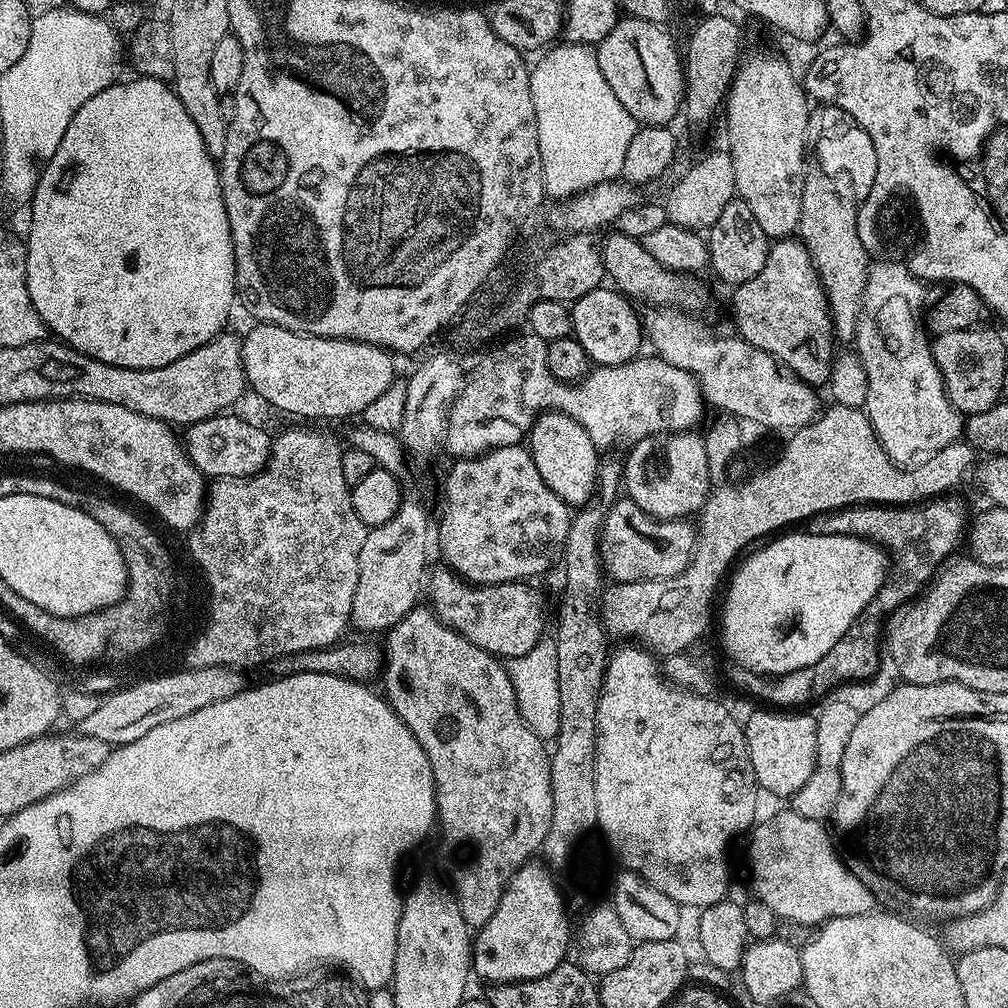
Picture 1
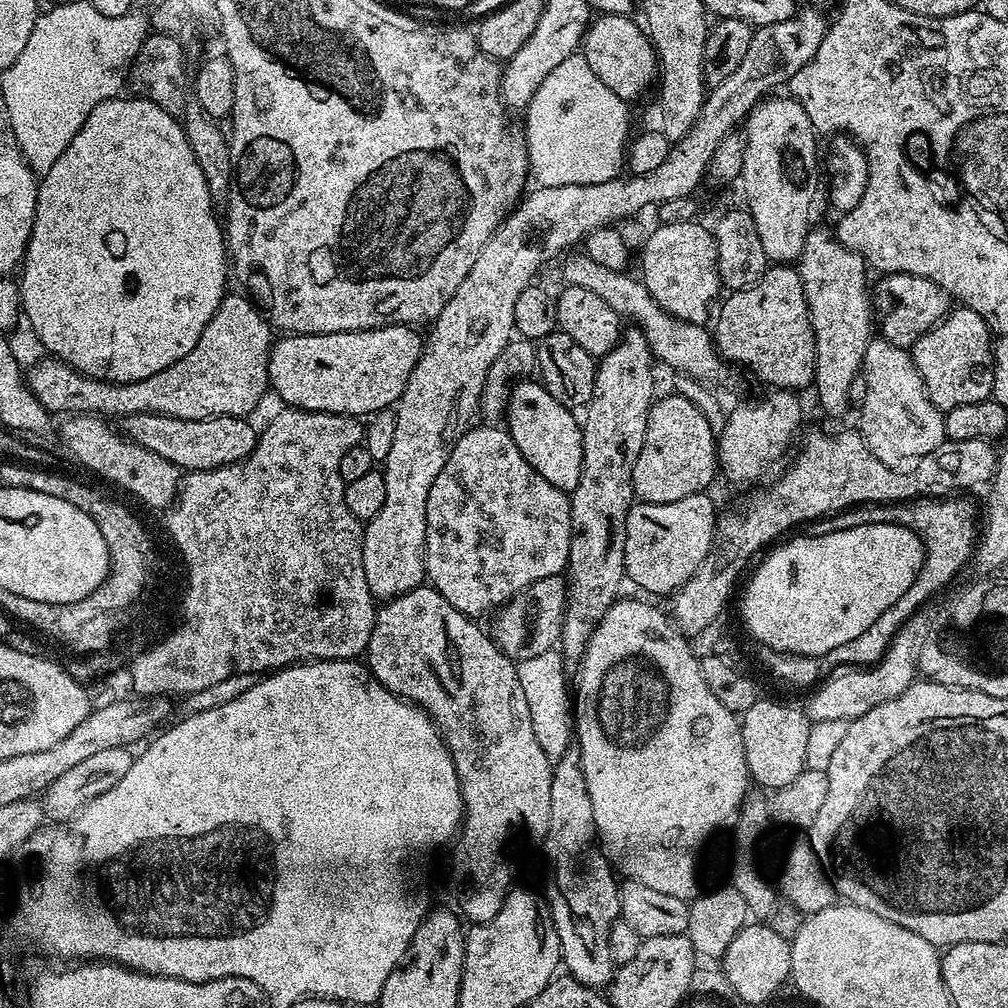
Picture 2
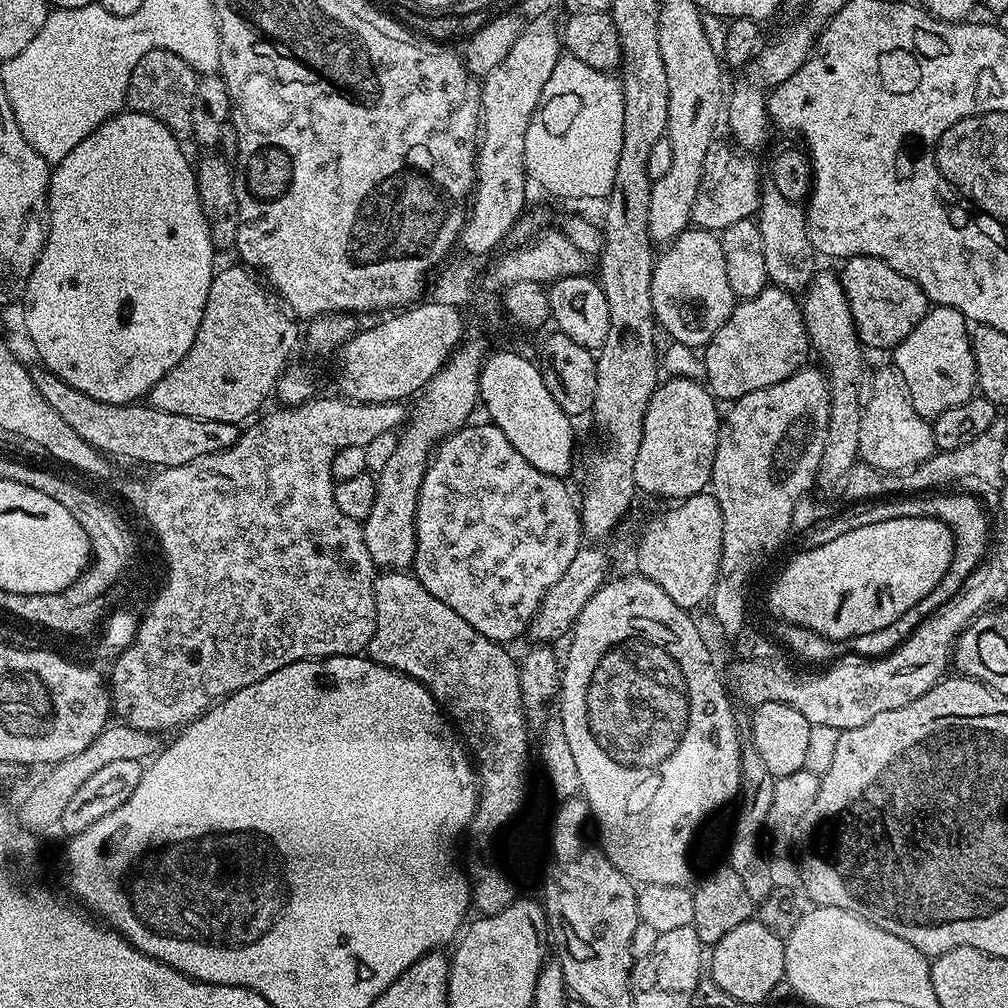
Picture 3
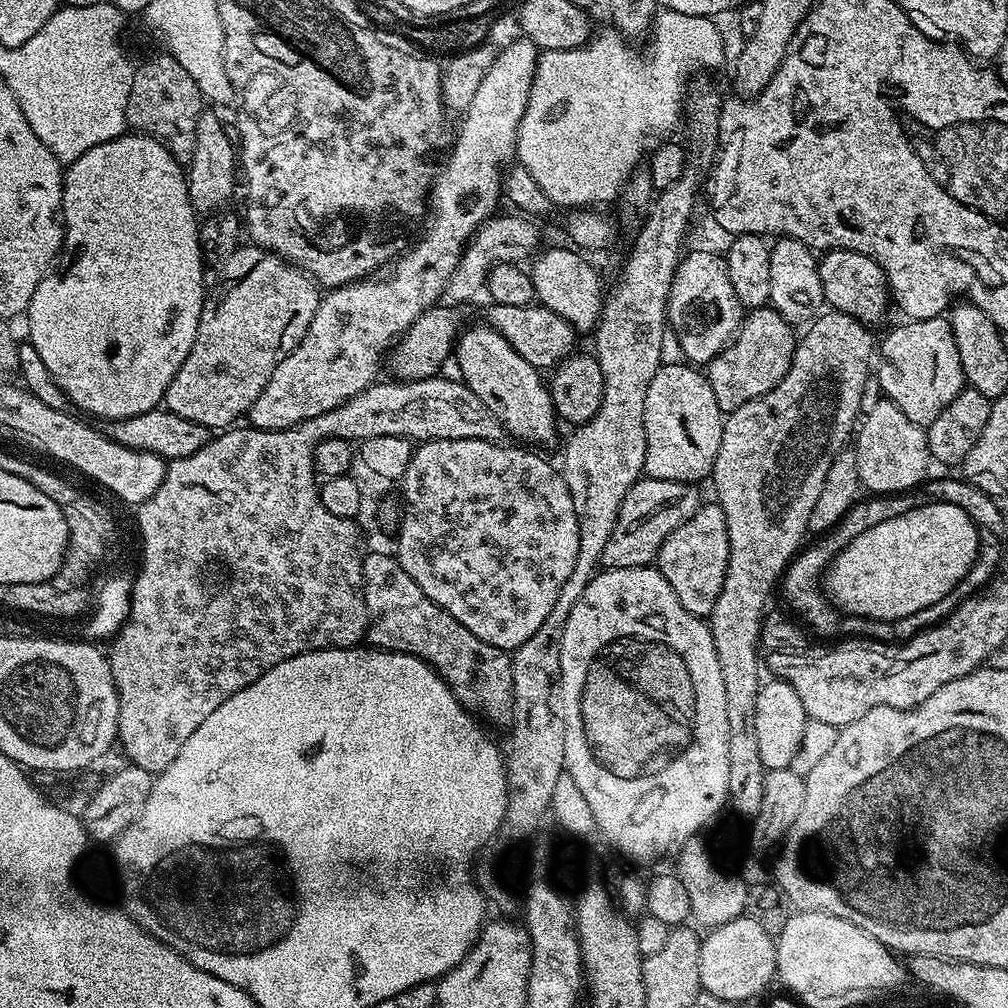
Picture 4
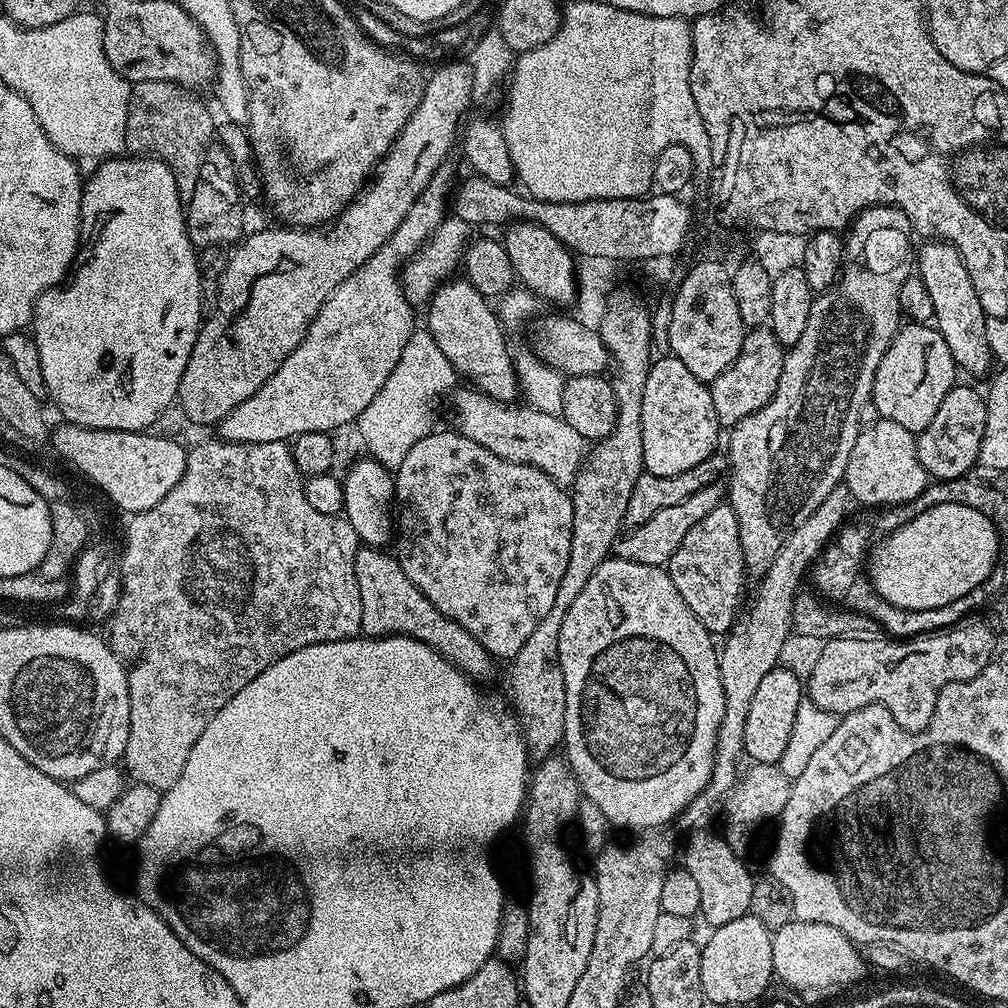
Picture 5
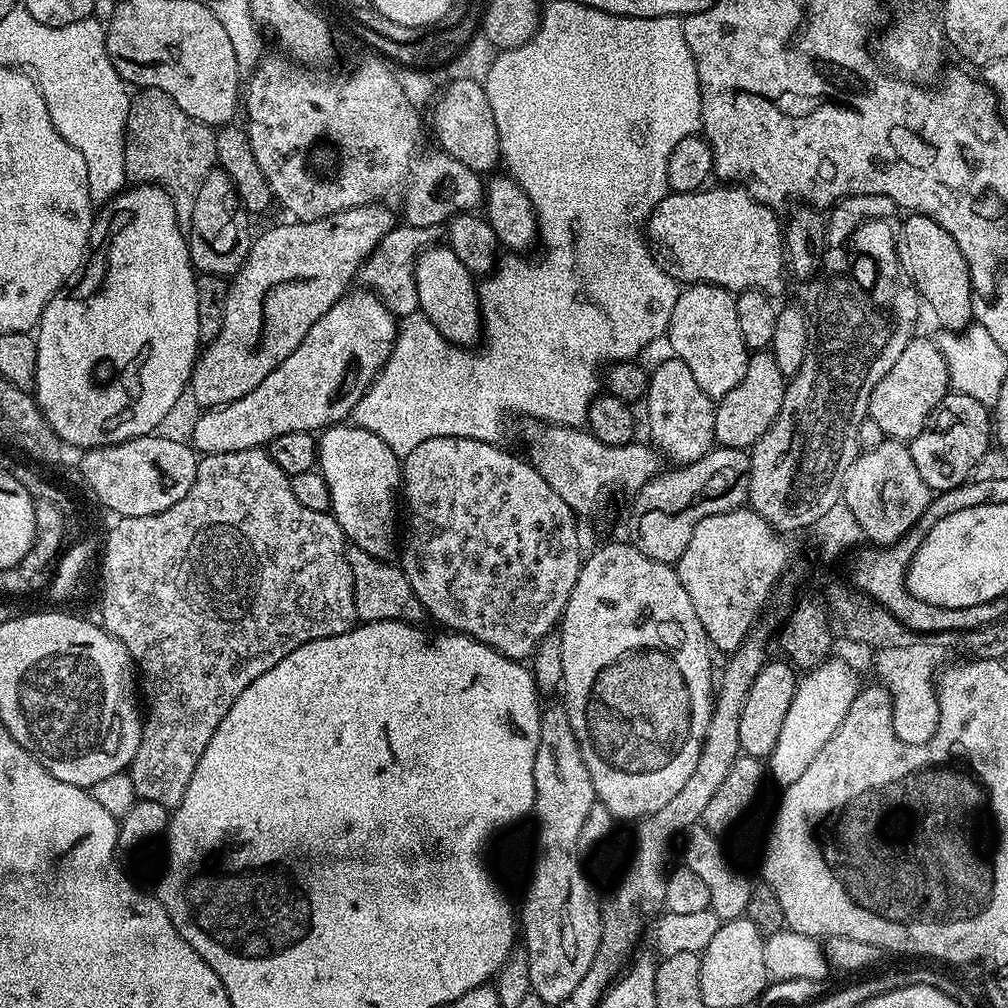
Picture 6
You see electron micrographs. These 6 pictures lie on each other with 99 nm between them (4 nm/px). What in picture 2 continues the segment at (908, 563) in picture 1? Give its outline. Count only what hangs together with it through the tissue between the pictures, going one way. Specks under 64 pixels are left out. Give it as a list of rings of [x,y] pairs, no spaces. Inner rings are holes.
[[[924,498],[919,502],[889,502],[887,504],[866,504],[853,506],[839,514],[827,518],[813,520],[807,525],[809,536],[830,534],[834,530],[846,530],[863,524],[901,524],[914,530],[924,542],[924,565],[910,590],[902,594],[902,598],[890,610],[885,612],[876,627],[858,634],[854,642],[846,642],[846,646],[838,646],[838,650],[830,650],[822,657],[825,669],[837,668],[853,664],[859,668],[879,663],[885,652],[892,647],[900,627],[931,598],[940,592],[960,571],[964,563],[971,561],[978,543],[978,512],[972,509],[968,500],[952,500],[953,498]]]

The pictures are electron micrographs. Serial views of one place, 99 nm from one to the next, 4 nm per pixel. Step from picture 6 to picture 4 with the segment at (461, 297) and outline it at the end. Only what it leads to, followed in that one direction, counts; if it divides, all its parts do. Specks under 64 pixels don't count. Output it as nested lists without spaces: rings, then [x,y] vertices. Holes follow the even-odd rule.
[[[477,322],[473,328],[465,327],[456,341],[454,364],[455,360],[456,368],[460,371],[459,379],[474,390],[478,398],[482,398],[490,414],[498,418],[505,433],[516,439],[513,441],[540,446],[536,444],[548,444],[555,438],[558,417],[545,377],[540,377],[543,376],[541,369],[530,366],[530,362],[515,352],[500,332],[483,322]]]

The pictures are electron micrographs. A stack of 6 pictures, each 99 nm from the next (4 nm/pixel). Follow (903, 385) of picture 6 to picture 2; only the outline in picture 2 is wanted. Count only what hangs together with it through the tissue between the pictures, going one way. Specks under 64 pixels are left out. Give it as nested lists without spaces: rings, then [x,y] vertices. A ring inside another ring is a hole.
[[[953,307],[948,317],[922,334],[910,351],[930,402],[934,402],[941,412],[954,410],[954,406],[970,406],[970,402],[982,402],[991,397],[996,365],[994,333],[974,310]]]

